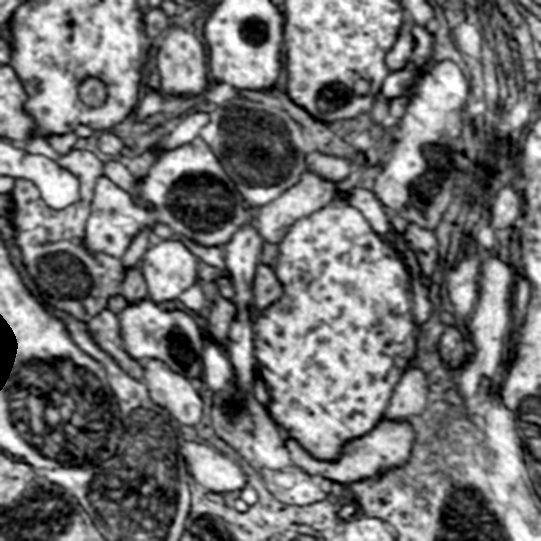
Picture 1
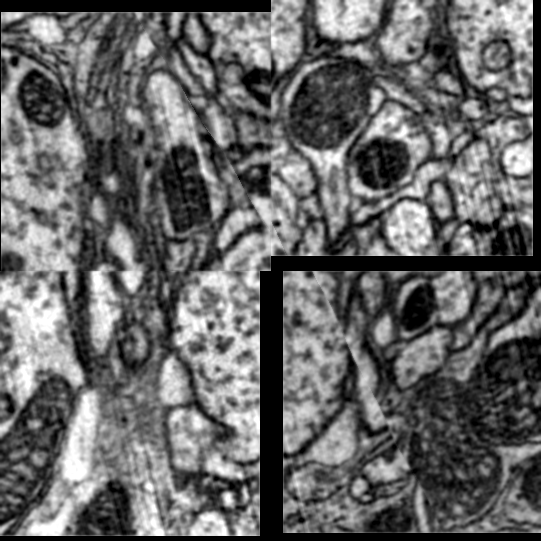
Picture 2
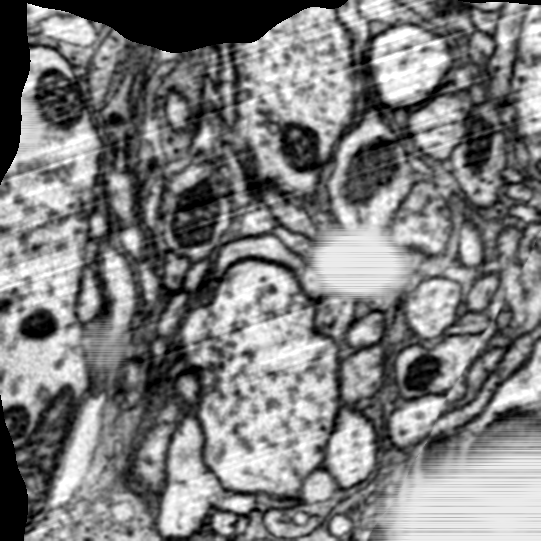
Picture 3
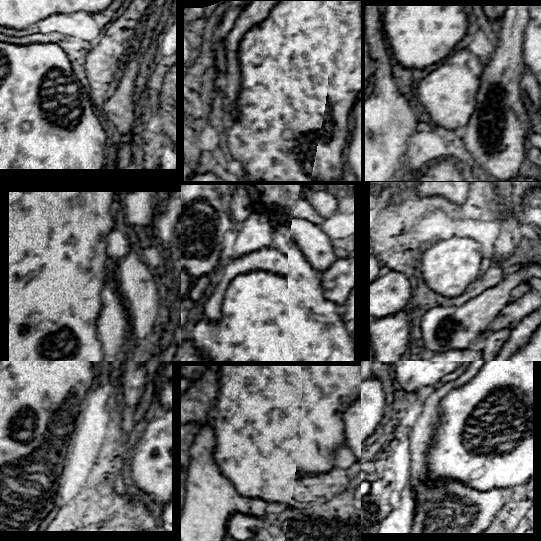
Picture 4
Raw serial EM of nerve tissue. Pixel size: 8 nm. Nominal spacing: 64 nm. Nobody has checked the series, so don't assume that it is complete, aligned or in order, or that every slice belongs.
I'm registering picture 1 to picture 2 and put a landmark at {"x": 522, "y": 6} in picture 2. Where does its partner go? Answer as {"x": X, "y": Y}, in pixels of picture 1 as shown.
{"x": 66, "y": 37}

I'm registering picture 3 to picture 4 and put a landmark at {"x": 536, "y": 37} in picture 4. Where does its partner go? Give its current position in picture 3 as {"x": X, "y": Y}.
{"x": 524, "y": 76}

